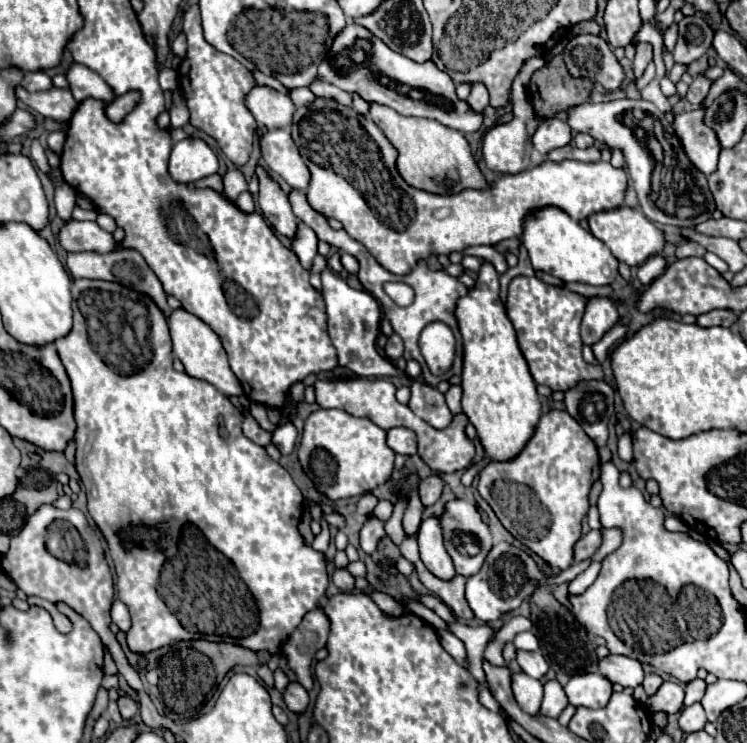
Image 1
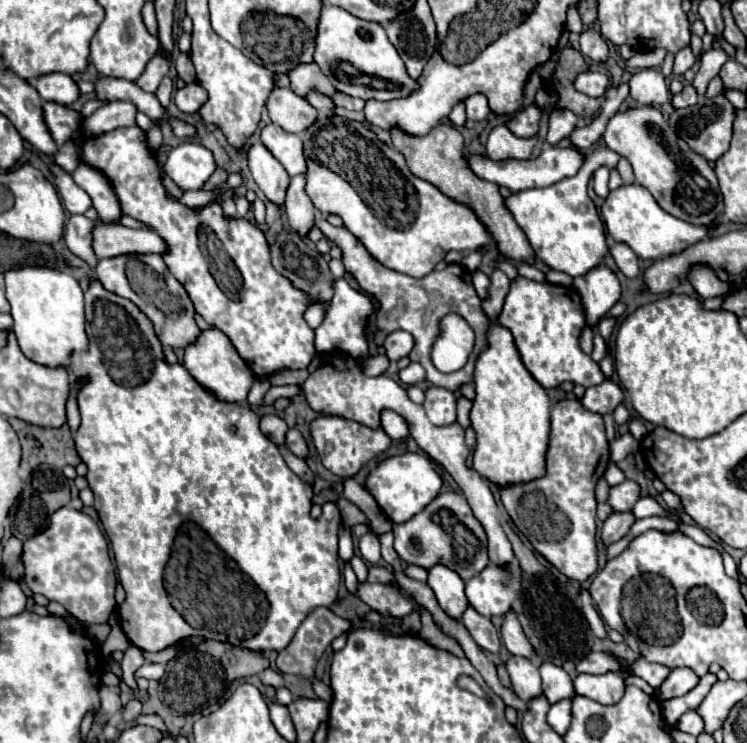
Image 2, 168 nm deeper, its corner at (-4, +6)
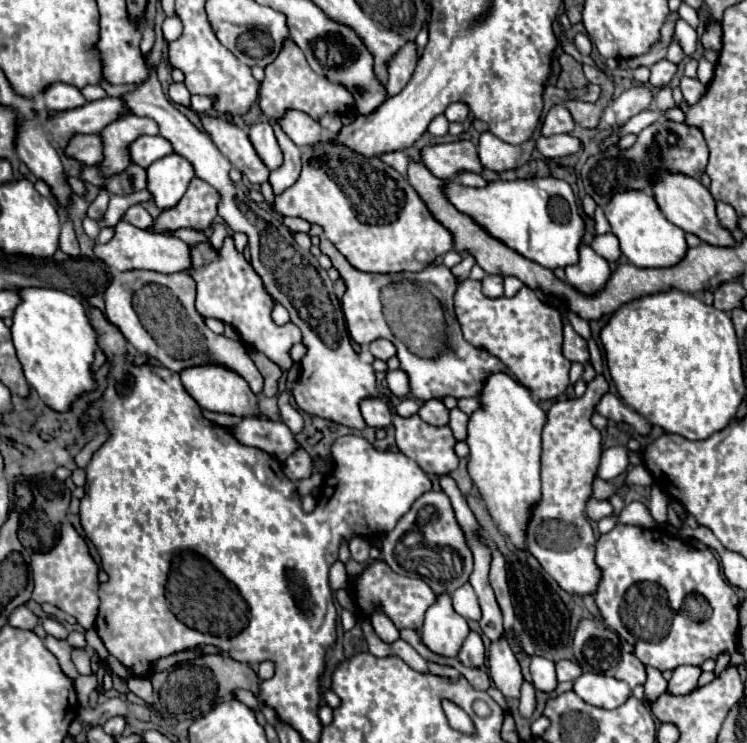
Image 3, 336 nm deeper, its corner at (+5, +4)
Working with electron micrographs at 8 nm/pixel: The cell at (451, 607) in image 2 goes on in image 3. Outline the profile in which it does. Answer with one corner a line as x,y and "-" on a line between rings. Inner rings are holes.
447,594
437,596
437,604
433,604
425,614
421,630
423,644
439,656
457,658
467,634
467,620
453,610
451,598

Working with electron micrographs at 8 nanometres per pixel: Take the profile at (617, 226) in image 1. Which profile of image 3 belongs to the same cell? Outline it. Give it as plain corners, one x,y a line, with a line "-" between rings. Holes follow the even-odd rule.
621,192
605,206
611,232
619,238
621,254
639,268
667,268
683,260
687,252
685,232
671,224
659,210
655,198
647,192

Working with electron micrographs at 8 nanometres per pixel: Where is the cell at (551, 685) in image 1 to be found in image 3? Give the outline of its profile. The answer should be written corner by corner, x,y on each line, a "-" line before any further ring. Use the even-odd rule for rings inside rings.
531,656
531,682
541,692
553,692
557,688
555,664
543,656

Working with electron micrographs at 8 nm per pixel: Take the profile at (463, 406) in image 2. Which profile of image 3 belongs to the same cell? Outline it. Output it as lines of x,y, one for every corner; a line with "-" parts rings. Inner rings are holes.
453,408
451,410
449,428
453,430
453,436
457,440
467,440
467,422
469,422
469,416
465,412
461,412
459,408

